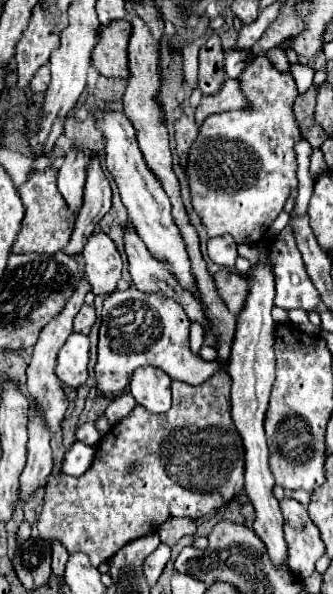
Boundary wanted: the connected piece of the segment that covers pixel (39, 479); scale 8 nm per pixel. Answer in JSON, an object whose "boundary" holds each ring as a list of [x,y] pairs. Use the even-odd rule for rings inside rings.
{"boundary":[[[31,404],[27,416],[29,416],[29,424],[27,424],[29,442],[27,442],[27,464],[21,474],[21,500],[27,500],[37,486],[43,486],[47,482],[47,476],[51,474],[51,466],[53,466],[51,446],[49,446],[51,432],[47,430],[41,412]]]}

